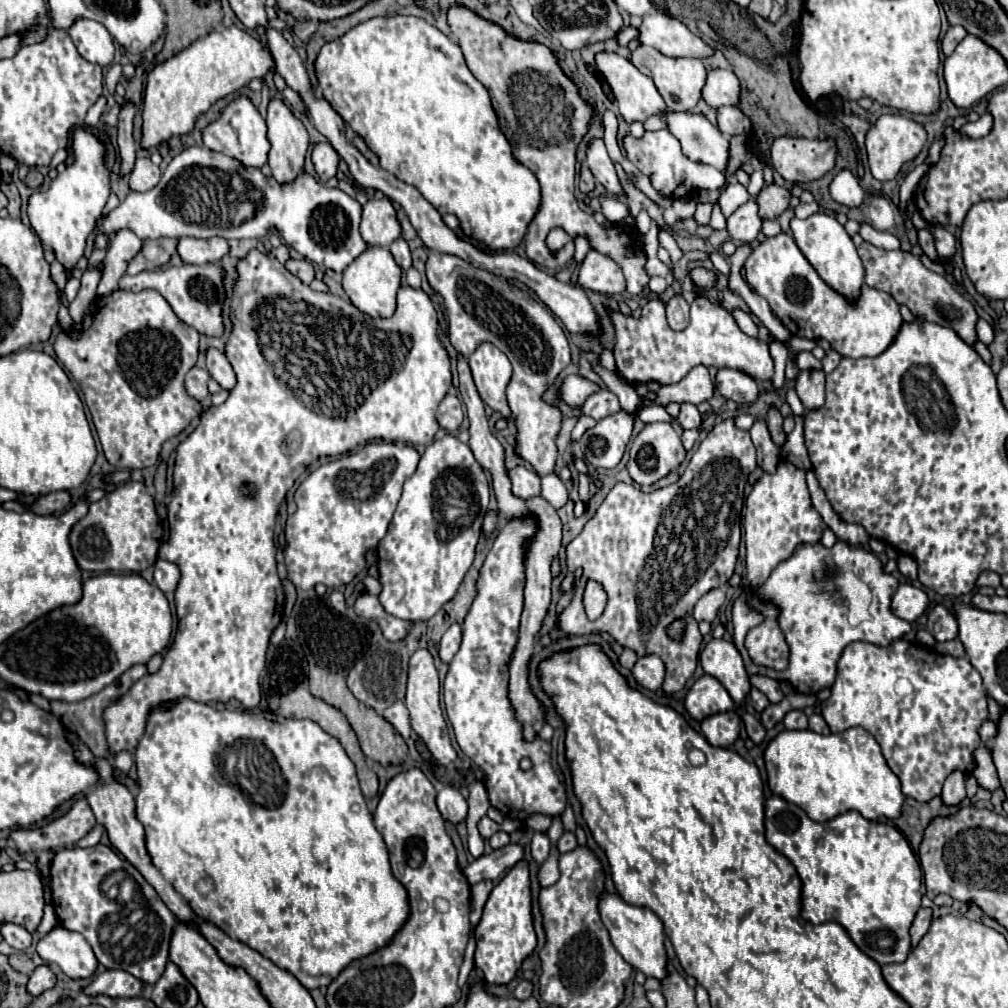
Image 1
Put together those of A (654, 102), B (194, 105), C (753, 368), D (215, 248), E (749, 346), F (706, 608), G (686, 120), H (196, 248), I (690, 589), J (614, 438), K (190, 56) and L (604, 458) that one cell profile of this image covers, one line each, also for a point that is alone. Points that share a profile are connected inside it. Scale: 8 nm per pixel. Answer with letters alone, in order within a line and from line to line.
A
B K
C E
D H
F
G
I
J L

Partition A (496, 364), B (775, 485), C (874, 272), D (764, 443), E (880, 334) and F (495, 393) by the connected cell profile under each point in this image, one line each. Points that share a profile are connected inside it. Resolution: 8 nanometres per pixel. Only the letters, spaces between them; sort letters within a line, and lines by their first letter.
A F
B
C
D
E

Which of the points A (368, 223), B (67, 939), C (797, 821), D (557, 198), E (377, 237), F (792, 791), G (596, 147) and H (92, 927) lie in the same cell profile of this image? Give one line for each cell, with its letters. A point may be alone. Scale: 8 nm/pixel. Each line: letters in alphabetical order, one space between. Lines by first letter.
A E
B
C
D
F
G
H

